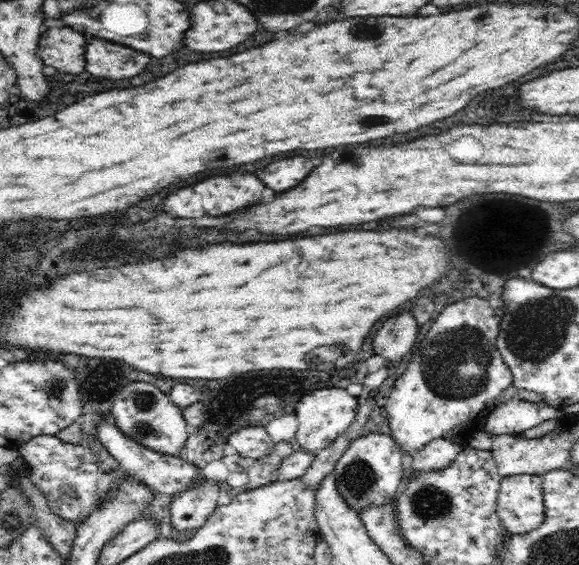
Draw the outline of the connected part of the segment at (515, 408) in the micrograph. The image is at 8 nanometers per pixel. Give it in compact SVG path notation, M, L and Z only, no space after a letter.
M512 398L492 408L485 424L489 434L521 433L538 426L544 420L556 418L556 408L544 402L524 402Z

